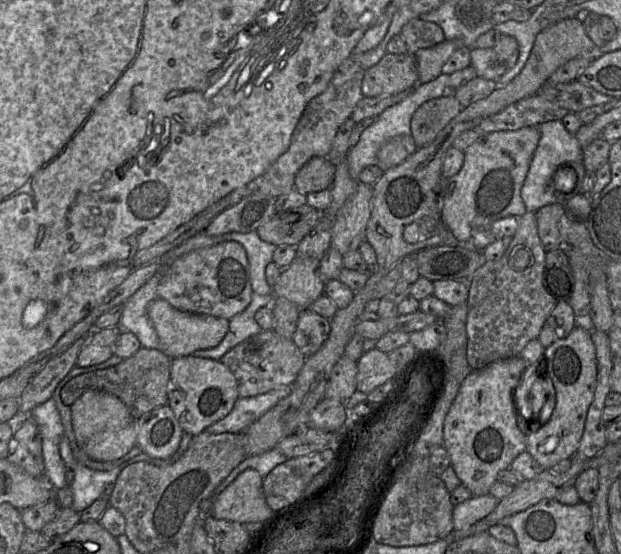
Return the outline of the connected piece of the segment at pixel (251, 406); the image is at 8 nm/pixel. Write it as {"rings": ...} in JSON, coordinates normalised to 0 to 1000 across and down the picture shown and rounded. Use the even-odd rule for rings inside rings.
{"rings":[[[470,693],[451,697],[406,717],[383,717],[374,740],[330,776],[343,783],[388,782],[465,713]]]}

